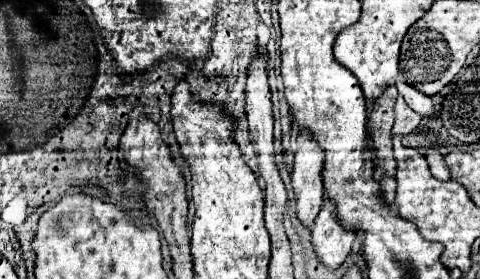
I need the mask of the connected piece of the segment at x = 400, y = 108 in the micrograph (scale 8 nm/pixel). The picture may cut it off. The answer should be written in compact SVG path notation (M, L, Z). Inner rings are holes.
M397 96L397 104L395 104L395 124L393 124L391 136L411 134L417 128L417 124L421 122L421 114L419 112L413 112L401 98L403 96Z

